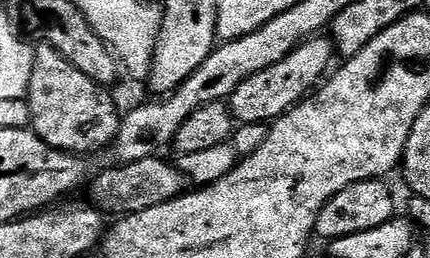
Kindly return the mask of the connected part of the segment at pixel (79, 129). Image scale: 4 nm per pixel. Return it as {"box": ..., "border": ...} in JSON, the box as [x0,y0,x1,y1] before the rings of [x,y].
{"box":[26,43,122,154],"border":[[[41,43],[35,49],[36,61],[30,76],[26,97],[32,115],[31,131],[50,146],[63,152],[88,154],[99,148],[107,149],[115,140],[122,119],[121,109],[116,109],[112,96],[103,84],[96,84],[82,70],[78,70],[58,50]]]}

